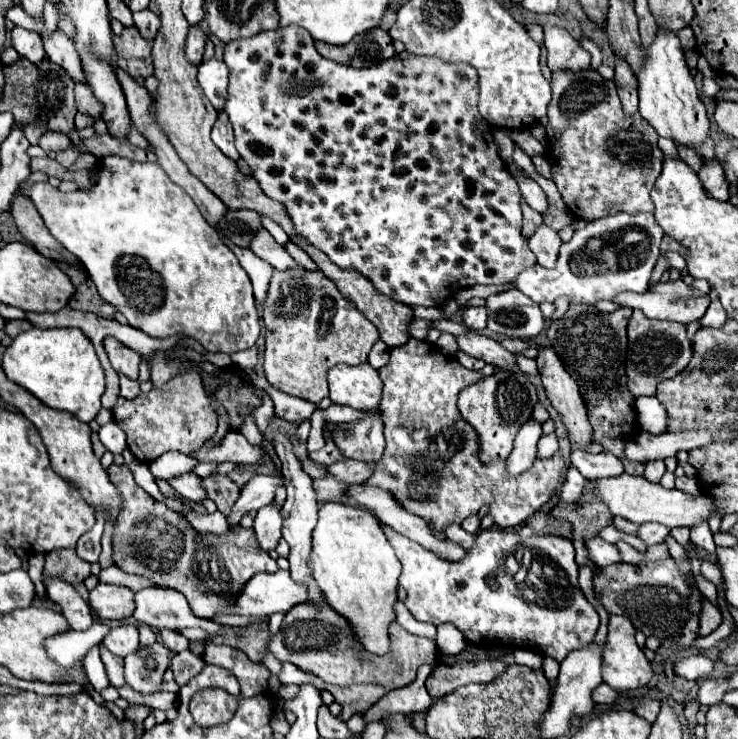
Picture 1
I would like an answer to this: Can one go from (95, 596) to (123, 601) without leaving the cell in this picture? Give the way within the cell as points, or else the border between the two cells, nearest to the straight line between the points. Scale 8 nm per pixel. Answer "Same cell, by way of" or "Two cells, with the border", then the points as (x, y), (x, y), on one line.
Same cell, by way of (109, 601)

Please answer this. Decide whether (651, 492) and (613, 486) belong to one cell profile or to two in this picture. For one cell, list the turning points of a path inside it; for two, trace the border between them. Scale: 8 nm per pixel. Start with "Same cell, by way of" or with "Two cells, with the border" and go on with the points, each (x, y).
Same cell, by way of (632, 484)

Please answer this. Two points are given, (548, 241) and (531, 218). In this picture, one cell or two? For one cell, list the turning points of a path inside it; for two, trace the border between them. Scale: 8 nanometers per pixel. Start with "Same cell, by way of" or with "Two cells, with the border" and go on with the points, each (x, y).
Two cells, with the border (527, 238), (530, 238), (534, 234), (534, 231), (543, 222)

